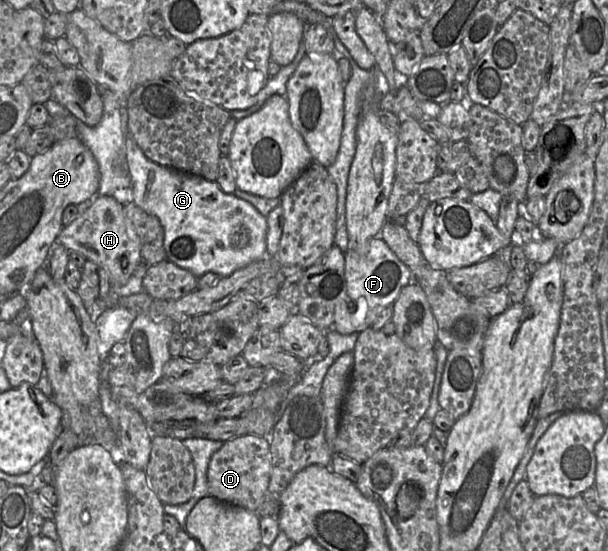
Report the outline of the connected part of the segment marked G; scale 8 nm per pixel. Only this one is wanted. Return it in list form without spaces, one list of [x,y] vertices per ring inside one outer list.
[[[128,130],[125,146],[133,202],[156,216],[162,224],[167,260],[189,270],[198,278],[207,272],[227,277],[267,256],[267,217],[251,203],[234,193],[223,192],[216,181],[152,162]]]

